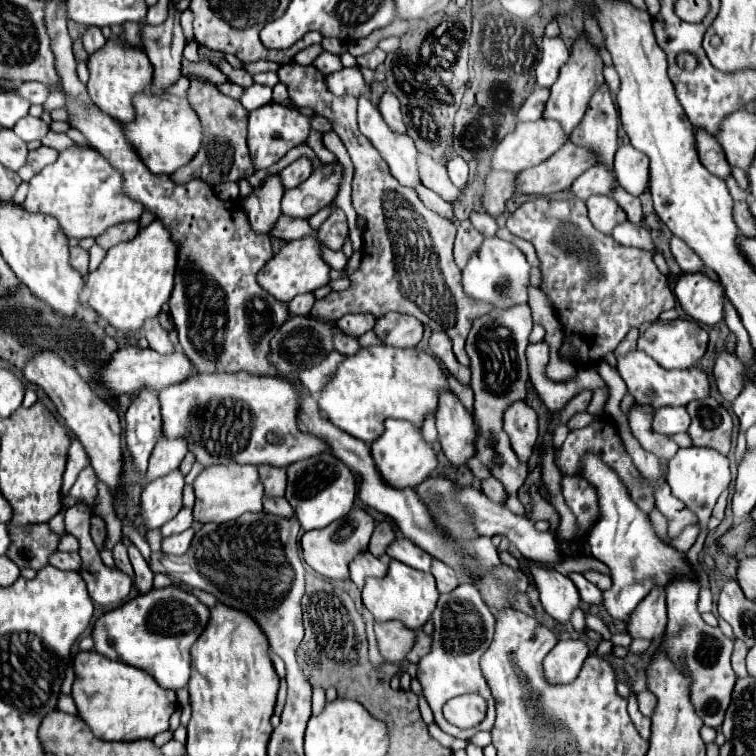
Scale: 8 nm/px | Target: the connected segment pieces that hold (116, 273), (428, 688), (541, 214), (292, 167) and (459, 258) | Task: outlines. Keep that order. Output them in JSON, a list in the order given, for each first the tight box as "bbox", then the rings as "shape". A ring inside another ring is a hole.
[{"bbox":[87,220,177,330],"shape":[[[153,220],[143,232],[125,244],[107,250],[105,260],[87,276],[89,306],[115,330],[141,330],[145,320],[155,318],[169,300],[173,288],[177,248],[159,220]]]},{"bbox":[417,582,495,740],"shape":[[[463,582],[453,592],[439,596],[437,610],[433,612],[433,624],[435,624],[433,646],[431,646],[431,652],[427,656],[423,656],[417,664],[417,680],[421,682],[423,696],[433,710],[435,724],[443,732],[447,732],[455,738],[469,740],[479,730],[491,730],[493,722],[495,722],[495,700],[493,700],[491,690],[489,690],[489,686],[487,686],[487,682],[481,674],[481,668],[479,668],[479,658],[489,648],[489,644],[493,640],[493,614],[489,610],[489,606],[483,602],[479,588],[471,582]],[[463,692],[477,692],[489,704],[485,720],[481,724],[477,724],[475,728],[469,728],[469,730],[461,730],[457,726],[451,726],[443,718],[443,712],[441,712],[443,704],[449,698],[461,696]]]},{"bbox":[507,198,675,366],"shape":[[[545,198],[529,200],[529,202],[521,204],[507,218],[507,230],[535,246],[537,256],[541,260],[541,272],[543,272],[541,290],[549,296],[549,300],[555,308],[555,316],[559,318],[563,332],[565,332],[565,344],[563,344],[561,352],[573,354],[573,360],[581,366],[595,366],[605,352],[613,352],[617,348],[617,344],[625,338],[625,334],[631,328],[639,328],[643,322],[655,322],[661,312],[675,308],[675,296],[669,290],[667,278],[653,264],[653,254],[643,248],[621,246],[611,236],[595,230],[587,218],[585,202],[581,202],[581,200],[575,200],[575,198],[561,200],[561,202],[545,200]],[[567,226],[575,228],[573,234],[577,238],[563,244],[557,240],[557,234],[561,228],[567,228]]]},{"bbox":[279,158,311,190],"shape":[[[299,158],[293,164],[289,164],[287,168],[283,168],[279,172],[283,190],[291,190],[297,188],[297,184],[301,184],[303,180],[307,180],[311,176],[311,162],[307,158]]]},{"bbox":[455,220,483,268],"shape":[[[469,220],[459,222],[457,238],[455,238],[455,262],[459,268],[463,268],[467,264],[469,256],[473,252],[477,252],[481,242],[483,242],[483,236],[473,228],[473,224]]]}]

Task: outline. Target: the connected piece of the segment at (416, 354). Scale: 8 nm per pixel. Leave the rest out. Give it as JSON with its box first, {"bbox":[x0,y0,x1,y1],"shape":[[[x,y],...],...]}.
{"bbox":[317,344,449,444],"shape":[[[379,344],[345,356],[321,390],[317,404],[331,424],[371,444],[381,436],[387,418],[403,418],[421,426],[425,414],[435,412],[437,392],[441,388],[449,388],[449,384],[433,356],[417,348],[397,350]]]}

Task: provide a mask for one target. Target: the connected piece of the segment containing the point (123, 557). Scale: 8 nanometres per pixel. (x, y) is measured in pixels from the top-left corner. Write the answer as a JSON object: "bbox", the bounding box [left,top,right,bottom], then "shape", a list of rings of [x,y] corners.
{"bbox":[113,544,133,578],"shape":[[[117,544],[113,548],[113,560],[115,560],[115,566],[121,568],[121,572],[125,572],[127,576],[133,578],[133,568],[131,568],[131,562],[127,558],[127,546],[125,544]]]}

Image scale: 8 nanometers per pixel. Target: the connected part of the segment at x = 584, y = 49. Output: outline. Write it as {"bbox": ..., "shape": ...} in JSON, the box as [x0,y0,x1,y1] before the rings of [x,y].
{"bbox":[543,34,603,134],"shape":[[[585,34],[581,36],[581,40],[573,46],[573,52],[571,52],[571,58],[569,62],[561,68],[561,74],[559,74],[559,80],[551,86],[551,96],[547,100],[547,106],[545,106],[545,112],[543,112],[543,118],[545,120],[557,120],[561,124],[561,128],[571,134],[573,128],[581,122],[585,110],[587,110],[587,104],[591,100],[591,96],[597,92],[597,88],[603,84],[603,74],[601,74],[601,68],[603,68],[603,60],[599,58],[597,54],[597,48],[591,46],[587,40],[585,40]]]}

